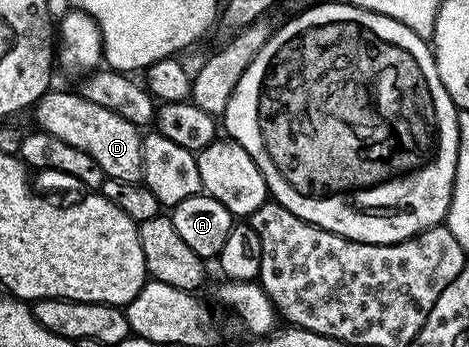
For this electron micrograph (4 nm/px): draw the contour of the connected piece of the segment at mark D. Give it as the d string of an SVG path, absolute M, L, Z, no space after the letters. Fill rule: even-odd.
M51 89L34 104L32 114L37 130L46 131L52 137L60 137L74 148L88 153L96 165L105 173L107 179L139 182L142 178L142 140L143 132L132 121L124 121L112 109L92 105L80 93Z

